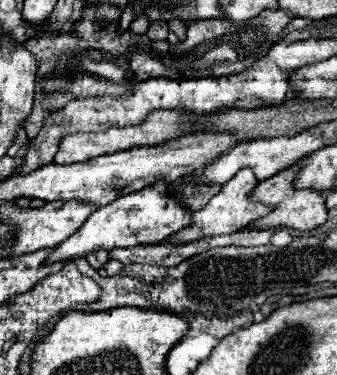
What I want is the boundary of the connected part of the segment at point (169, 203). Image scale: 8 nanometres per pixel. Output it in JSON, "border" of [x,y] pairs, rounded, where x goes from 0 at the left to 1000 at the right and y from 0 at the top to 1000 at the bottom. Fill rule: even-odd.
{"border":[[[469,483],[469,493],[439,493],[421,509],[350,525],[315,552],[291,552],[214,632],[202,632],[190,648],[154,664],[136,701],[214,696],[226,685],[249,685],[267,669],[291,664],[332,669],[350,659],[374,664],[409,653],[469,653],[493,643],[493,632],[510,632],[516,621],[570,595],[564,557],[546,552],[546,541],[534,541],[522,525],[493,525],[493,504],[504,504],[499,488]]]}

